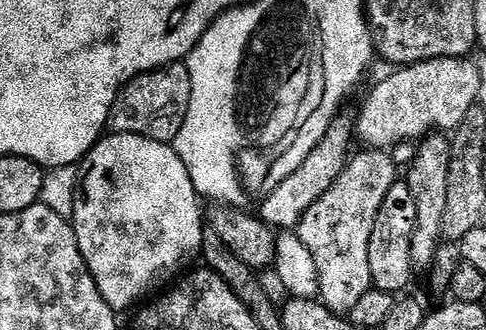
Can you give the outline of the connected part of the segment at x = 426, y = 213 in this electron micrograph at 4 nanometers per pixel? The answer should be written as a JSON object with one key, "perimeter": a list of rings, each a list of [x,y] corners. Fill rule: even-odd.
{"perimeter":[[[430,133],[420,140],[417,156],[412,166],[408,168],[407,182],[415,200],[415,233],[411,233],[411,261],[418,272],[428,272],[429,266],[437,252],[437,246],[443,241],[443,212],[447,205],[447,169],[451,169],[451,149],[453,148],[450,136],[445,133]]]}

